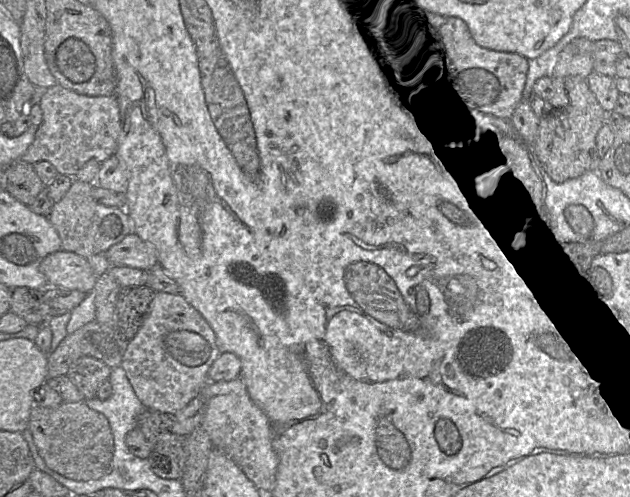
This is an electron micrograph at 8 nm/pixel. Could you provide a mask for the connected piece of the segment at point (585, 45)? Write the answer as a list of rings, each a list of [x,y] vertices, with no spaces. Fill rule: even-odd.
[[[575,38],[559,53],[551,78],[579,76],[586,78],[593,71],[594,42]]]

